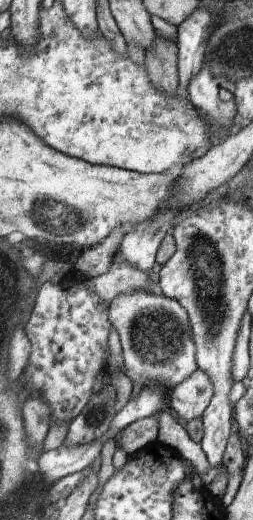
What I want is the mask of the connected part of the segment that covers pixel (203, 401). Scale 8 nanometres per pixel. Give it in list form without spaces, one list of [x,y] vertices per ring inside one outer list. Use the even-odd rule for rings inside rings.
[[[197,369],[169,394],[170,410],[188,422],[203,415],[214,397],[214,383],[202,369]]]

